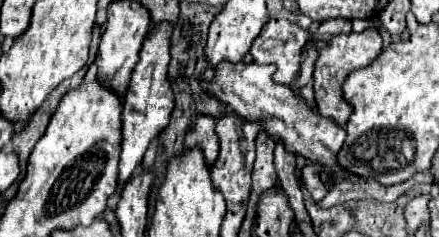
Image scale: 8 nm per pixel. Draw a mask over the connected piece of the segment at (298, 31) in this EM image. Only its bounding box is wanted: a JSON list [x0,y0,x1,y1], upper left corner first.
[250,18,310,84]

